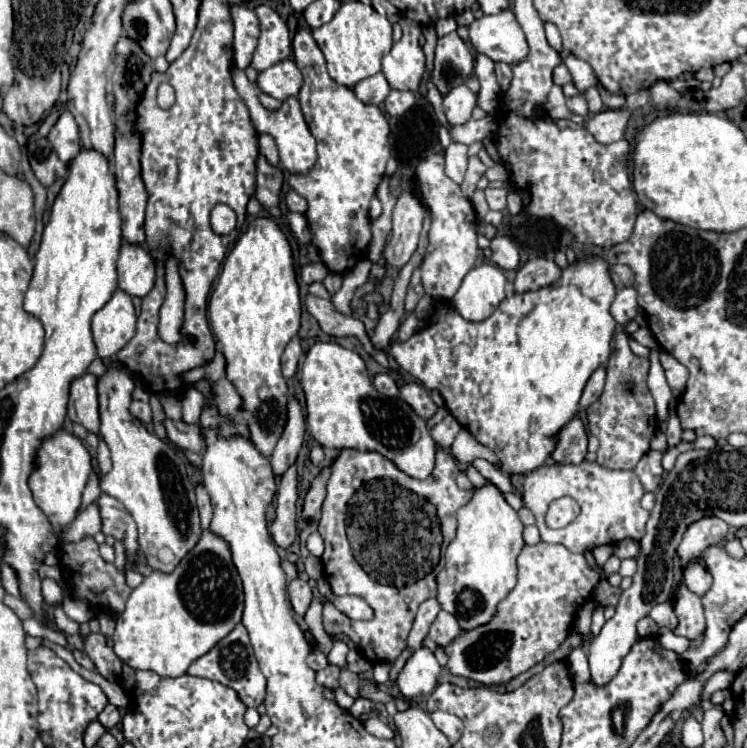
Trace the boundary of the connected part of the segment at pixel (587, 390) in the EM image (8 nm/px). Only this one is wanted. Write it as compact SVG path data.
M598 367L598 369L592 373L592 377L588 379L586 387L584 387L584 393L582 393L582 399L580 399L580 411L588 409L588 407L602 395L604 379L606 379L606 371L604 371L604 367Z

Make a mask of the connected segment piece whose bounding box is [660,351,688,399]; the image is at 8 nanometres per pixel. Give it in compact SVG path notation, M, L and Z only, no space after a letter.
M662 351L662 355L660 355L660 363L666 371L666 379L668 379L668 385L672 389L672 395L674 395L674 399L678 399L684 393L684 387L688 381L688 369L666 351Z

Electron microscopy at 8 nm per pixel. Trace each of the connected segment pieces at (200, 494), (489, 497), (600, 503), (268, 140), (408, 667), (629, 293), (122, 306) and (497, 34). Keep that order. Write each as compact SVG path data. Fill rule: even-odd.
M202 485L196 487L196 497L198 497L198 511L200 511L200 527L202 527L200 541L196 543L196 547L190 553L186 553L186 557L176 565L176 569L172 573L152 571L130 593L130 597L126 601L126 609L116 615L116 631L112 635L114 653L132 669L156 671L162 677L180 677L188 671L192 661L206 655L242 619L242 609L244 609L242 581L232 563L228 543L210 531L212 505L210 505L210 497Z
M492 483L474 489L472 499L458 509L458 535L448 545L446 567L438 575L438 601L444 611L458 617L464 631L488 623L496 605L514 589L516 557L524 547L522 529L518 513Z
M582 461L580 465L548 465L538 467L526 475L524 481L524 503L534 513L536 525L540 529L544 543L560 543L572 553L584 553L598 545L614 545L622 539L640 539L644 537L646 521L650 513L640 507L640 499L644 495L644 487L634 471L626 469L604 469L598 463ZM572 497L580 503L580 517L576 517L570 525L562 529L548 529L544 525L544 515L548 505L554 499Z
M262 135L260 137L260 153L272 163L272 165L278 165L278 149L276 149L276 143L272 137L268 135Z
M420 647L406 661L404 669L396 679L396 685L402 697L416 699L430 695L438 685L438 677L440 677L440 665L434 653L428 647Z
M624 287L616 293L616 299L612 303L610 309L612 317L616 319L616 323L626 325L628 321L632 321L638 313L638 301L636 301L636 289L634 287Z
M116 289L112 299L92 317L92 333L98 355L114 357L136 333L136 311L128 293Z
M510 9L498 15L484 15L470 27L470 43L478 53L488 55L492 61L516 65L528 55L528 43Z

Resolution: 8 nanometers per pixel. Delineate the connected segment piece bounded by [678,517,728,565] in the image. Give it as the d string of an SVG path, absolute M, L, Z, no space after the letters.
M702 517L700 521L694 521L688 525L682 543L678 547L678 557L682 565L688 565L690 559L700 557L702 551L706 551L710 545L716 545L724 541L728 533L728 525L718 517Z

